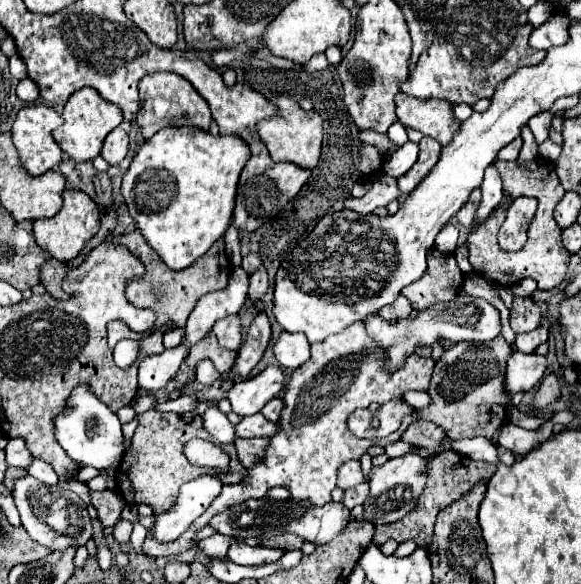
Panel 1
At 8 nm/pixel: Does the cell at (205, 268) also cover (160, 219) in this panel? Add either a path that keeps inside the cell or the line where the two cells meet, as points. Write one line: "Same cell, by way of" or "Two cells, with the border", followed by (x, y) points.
Two cells, with the border (200, 258), (216, 241), (223, 239)

